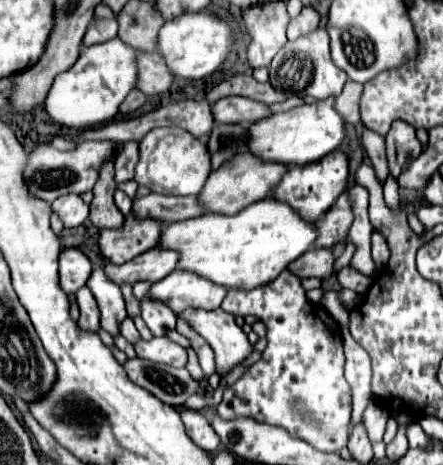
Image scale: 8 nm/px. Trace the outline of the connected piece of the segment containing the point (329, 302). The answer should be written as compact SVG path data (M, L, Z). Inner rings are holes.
M336 290L324 292L320 304L332 314L334 320L338 320L340 326L349 328L349 313L344 310L344 306L338 302L338 292L336 292Z

